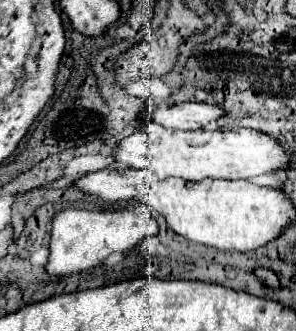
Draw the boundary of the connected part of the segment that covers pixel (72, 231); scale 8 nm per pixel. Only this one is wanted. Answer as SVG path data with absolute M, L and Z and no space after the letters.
M141 204L135 210L61 210L53 218L51 230L51 256L47 262L47 272L53 276L69 276L75 272L83 272L101 264L113 252L125 252L137 246L141 240L159 232L155 218L151 216L151 208Z

